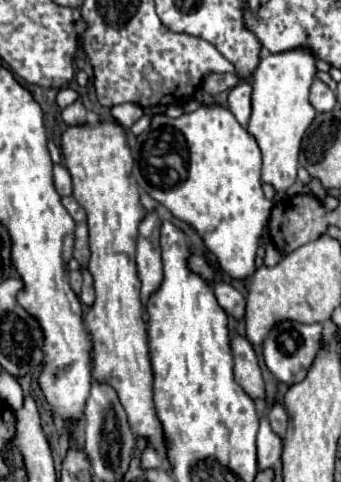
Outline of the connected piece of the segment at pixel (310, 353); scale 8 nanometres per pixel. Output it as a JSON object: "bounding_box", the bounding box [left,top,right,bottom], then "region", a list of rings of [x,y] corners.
{"bounding_box":[262,321,322,383],"region":[[[278,321],[272,325],[268,337],[262,343],[262,353],[264,353],[264,361],[266,367],[270,369],[270,373],[286,383],[298,383],[300,379],[304,379],[308,367],[312,365],[312,359],[316,357],[316,351],[320,347],[320,337],[322,337],[322,325],[314,323],[314,325],[306,325],[306,323],[298,323],[298,321]]]}

